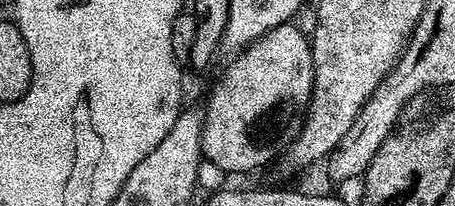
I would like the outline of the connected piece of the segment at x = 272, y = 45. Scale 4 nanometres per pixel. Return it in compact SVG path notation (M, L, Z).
M290 21L271 29L240 52L234 58L237 60L222 73L221 80L214 85L209 100L203 106L202 156L226 173L257 171L267 166L276 155L277 158L284 156L305 124L313 96L313 45L310 36L306 32L304 35L295 24Z

